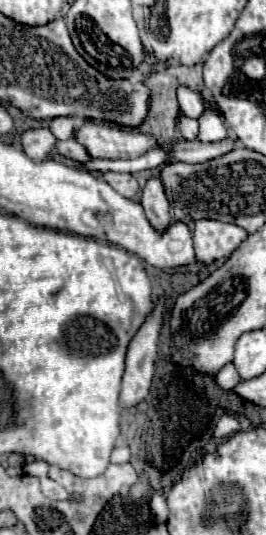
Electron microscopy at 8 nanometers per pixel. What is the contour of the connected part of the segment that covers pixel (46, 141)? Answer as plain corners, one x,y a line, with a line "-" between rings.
39,127
39,129
29,129
21,135
21,143
23,143
23,151
33,159
33,161
43,161
53,157
55,153
55,137
51,131
47,131
47,127

